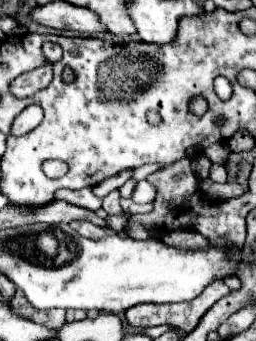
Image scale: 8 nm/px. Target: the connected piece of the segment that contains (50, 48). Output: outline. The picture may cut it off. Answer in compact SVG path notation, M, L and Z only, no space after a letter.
M54 42L43 44L42 51L46 57L46 61L50 64L53 64L56 60L60 60L60 54L62 54L62 48Z

